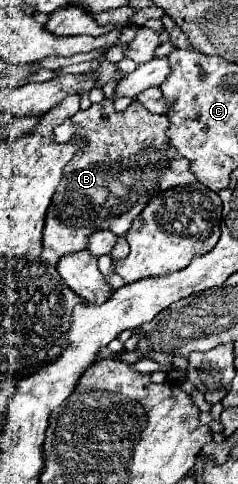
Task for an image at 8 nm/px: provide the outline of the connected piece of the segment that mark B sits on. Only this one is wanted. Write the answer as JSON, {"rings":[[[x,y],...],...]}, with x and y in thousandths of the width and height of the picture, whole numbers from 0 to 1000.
{"rings":[[[433,205],[391,213],[361,227],[332,227],[307,242],[311,254],[336,254],[345,267],[328,279],[370,287],[370,300],[319,316],[319,324],[269,345],[261,374],[218,407],[218,419],[193,440],[185,490],[176,490],[176,535],[235,552],[244,535],[277,523],[345,519],[370,506],[370,490],[403,477],[471,477],[487,486],[529,486],[555,457],[588,444],[597,428],[630,419],[639,407],[672,403],[697,390],[815,378],[824,366],[798,353],[798,337],[739,316],[739,304],[706,300],[706,238],[647,238],[597,213],[563,209],[521,231],[487,231],[471,205]]]}

